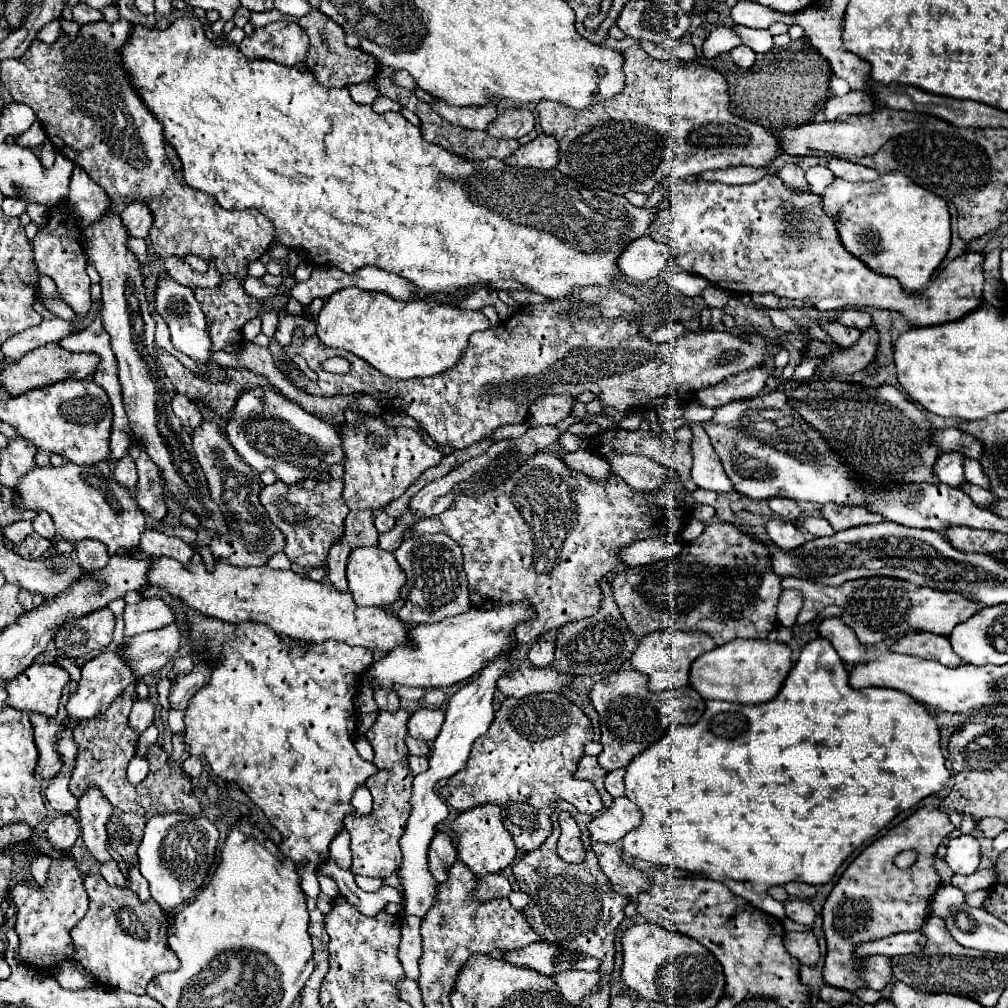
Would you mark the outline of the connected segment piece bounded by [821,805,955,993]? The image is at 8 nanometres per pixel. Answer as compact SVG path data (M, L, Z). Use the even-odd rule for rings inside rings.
M925 805L911 817L869 845L841 875L823 905L823 931L827 937L825 983L855 993L867 987L859 977L861 959L855 955L859 943L875 941L897 931L921 929L929 917L929 901L941 885L935 869L935 851L939 843L955 831L949 815L937 807ZM901 851L915 851L917 861L909 869L897 869L893 859Z

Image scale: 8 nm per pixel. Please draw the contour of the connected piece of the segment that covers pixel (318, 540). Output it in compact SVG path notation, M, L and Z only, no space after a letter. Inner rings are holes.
M329 479L317 483L313 489L307 489L303 483L287 485L283 481L275 481L273 485L265 485L259 493L263 507L271 515L271 523L277 523L277 527L285 535L287 559L303 567L305 571L325 567L331 545L335 543L335 539L343 535L349 507L345 505L341 491L343 491L343 483Z

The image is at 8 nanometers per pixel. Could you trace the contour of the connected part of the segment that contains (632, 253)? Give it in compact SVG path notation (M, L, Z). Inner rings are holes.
M643 235L631 241L617 257L617 267L623 275L635 281L647 281L657 277L671 263L671 253L663 243L655 243Z

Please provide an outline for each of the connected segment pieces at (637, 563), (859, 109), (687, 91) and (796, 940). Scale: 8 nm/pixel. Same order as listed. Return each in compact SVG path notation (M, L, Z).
M677 537L647 539L647 541L635 541L619 549L619 559L627 567L641 567L663 559L673 559L675 555L679 555L679 551L681 551L681 543L677 541Z
M849 91L843 97L829 97L825 103L825 117L835 121L839 115L873 113L873 99L865 91Z
M629 47L621 51L621 55L625 57L625 87L619 95L579 111L555 101L541 101L537 105L543 133L553 135L561 145L561 161L557 169L563 175L577 177L579 183L605 189L609 193L651 193L663 177L685 179L707 169L727 169L739 165L765 167L779 157L779 139L775 139L765 127L739 119L729 111L727 81L719 71L703 67L695 61L685 63L673 59L653 59L639 47Z
M803 931L803 933L785 933L783 943L787 947L787 951L799 959L803 965L815 967L815 963L819 961L819 945L817 945L817 937L811 931Z

